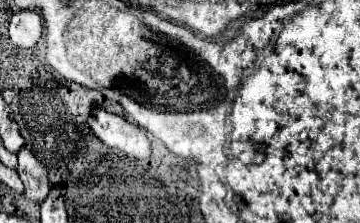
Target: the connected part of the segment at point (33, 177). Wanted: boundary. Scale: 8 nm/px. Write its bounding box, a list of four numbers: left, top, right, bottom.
[16,147,50,203]

